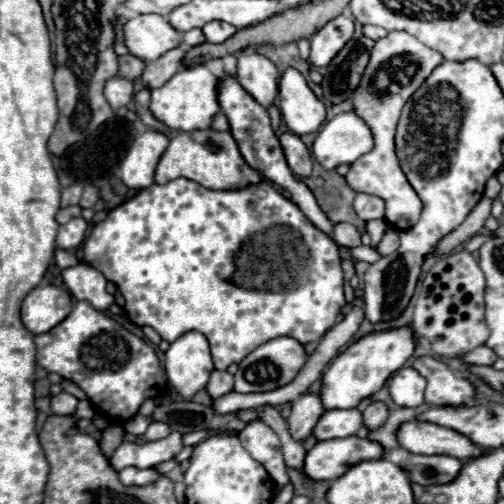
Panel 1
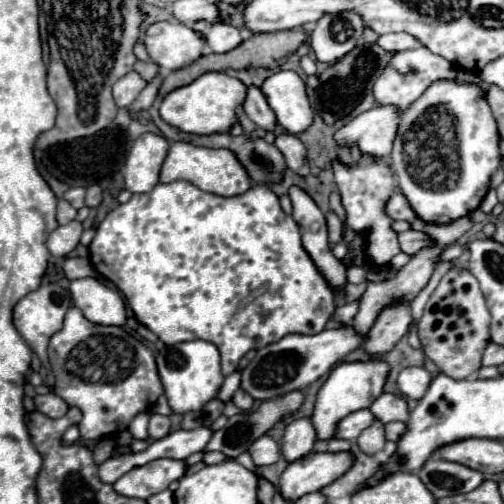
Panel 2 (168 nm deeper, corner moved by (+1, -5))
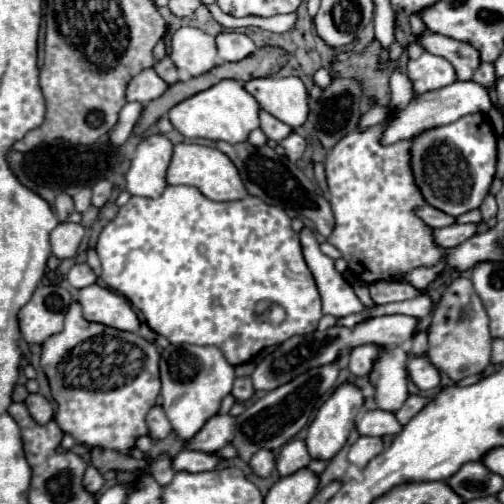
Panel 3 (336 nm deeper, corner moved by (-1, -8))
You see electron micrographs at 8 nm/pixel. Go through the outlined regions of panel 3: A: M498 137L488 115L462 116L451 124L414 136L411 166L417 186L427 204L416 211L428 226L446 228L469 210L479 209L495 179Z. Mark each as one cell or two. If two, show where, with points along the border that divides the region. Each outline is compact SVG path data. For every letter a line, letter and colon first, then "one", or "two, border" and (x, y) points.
A: two, border (427, 204), (429, 203), (456, 217)

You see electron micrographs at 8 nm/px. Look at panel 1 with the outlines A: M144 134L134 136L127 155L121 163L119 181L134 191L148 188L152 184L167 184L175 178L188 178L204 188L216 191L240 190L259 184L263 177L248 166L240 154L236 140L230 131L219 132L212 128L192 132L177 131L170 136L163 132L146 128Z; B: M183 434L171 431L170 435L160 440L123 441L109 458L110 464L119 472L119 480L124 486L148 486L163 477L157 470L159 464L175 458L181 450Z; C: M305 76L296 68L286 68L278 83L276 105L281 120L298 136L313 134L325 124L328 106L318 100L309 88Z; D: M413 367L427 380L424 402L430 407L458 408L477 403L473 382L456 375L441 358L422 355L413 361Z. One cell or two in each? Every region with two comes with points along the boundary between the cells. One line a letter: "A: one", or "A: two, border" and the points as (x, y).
A: two, border (170, 136), (166, 147), (157, 161), (154, 171), (155, 182)
B: two, border (156, 467), (141, 468), (128, 466), (119, 472)
C: one
D: one

